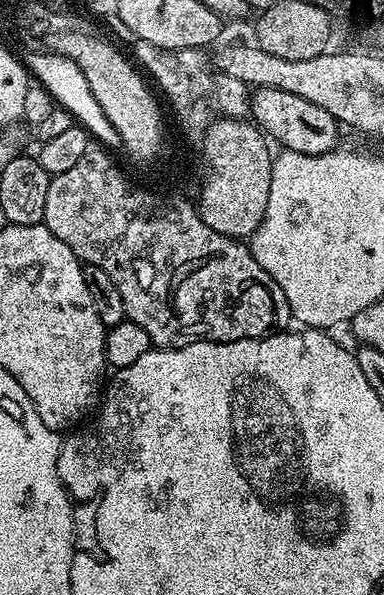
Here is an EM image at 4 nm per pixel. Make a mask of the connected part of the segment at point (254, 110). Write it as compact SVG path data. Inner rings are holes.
M257 88L249 96L248 115L275 144L279 143L279 148L319 155L335 150L339 146L338 120L332 117L332 113L320 109L320 105L312 105L312 101L304 101L304 97L296 97L296 93L284 93L284 89Z

